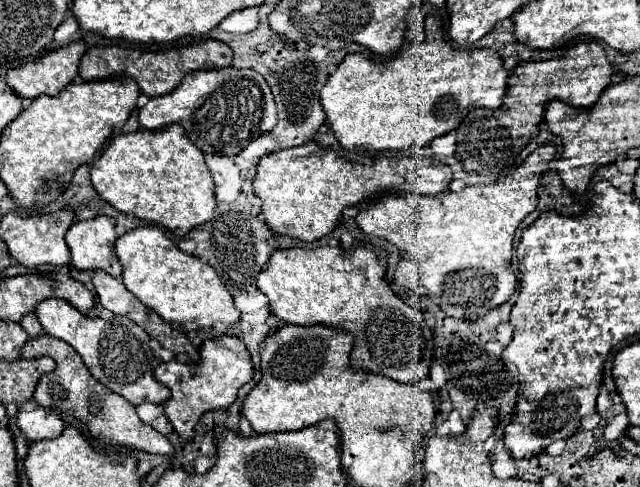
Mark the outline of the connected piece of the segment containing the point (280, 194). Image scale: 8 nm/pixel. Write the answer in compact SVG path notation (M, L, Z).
M314 141L264 155L256 167L254 193L262 199L262 221L276 233L300 241L318 241L338 225L346 207L362 205L372 195L422 193L440 195L448 191L452 169L426 157L374 159L372 165L356 165L342 159L336 151L324 149Z

